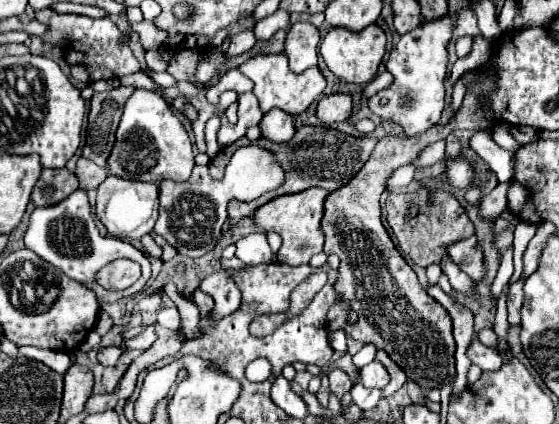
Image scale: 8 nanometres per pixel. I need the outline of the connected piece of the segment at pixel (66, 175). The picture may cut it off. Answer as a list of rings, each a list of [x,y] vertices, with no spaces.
[[[43,168],[41,170],[41,178],[35,184],[35,188],[33,188],[31,202],[37,208],[55,206],[57,202],[61,202],[69,194],[73,194],[77,188],[79,188],[79,182],[77,182],[75,174],[69,172],[67,168],[59,168],[59,170]]]

